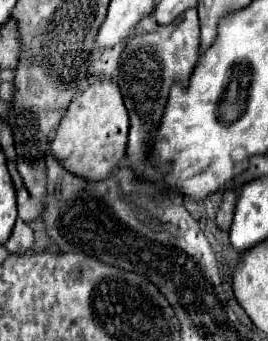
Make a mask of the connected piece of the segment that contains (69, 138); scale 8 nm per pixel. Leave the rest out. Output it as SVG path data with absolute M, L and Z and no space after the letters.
M101 80L71 100L51 142L51 154L65 166L67 172L81 176L83 180L105 180L125 156L127 132L129 114L125 110L119 86L113 80Z

